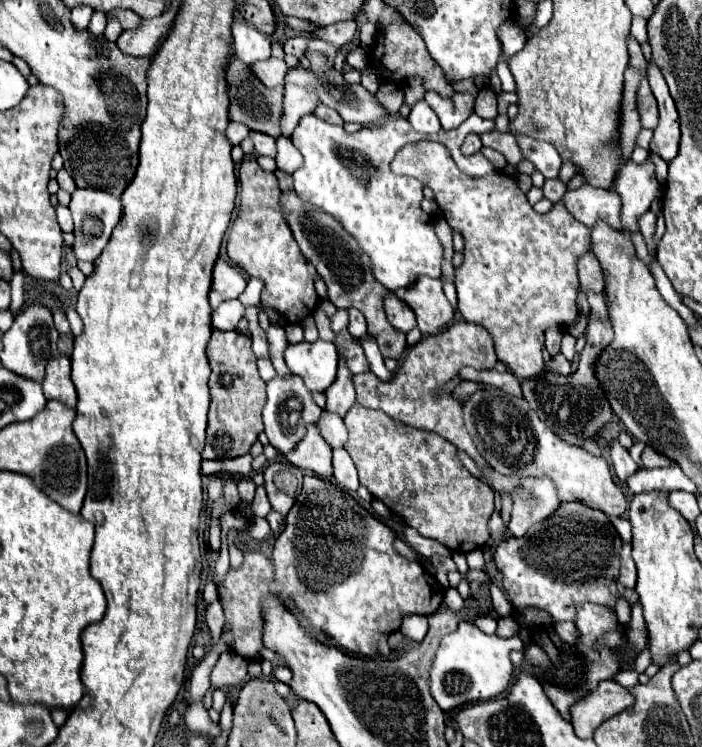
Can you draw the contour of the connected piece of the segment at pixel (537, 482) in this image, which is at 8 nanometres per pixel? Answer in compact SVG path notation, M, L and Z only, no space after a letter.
M490 470L488 484L498 494L504 490L510 492L514 500L514 508L512 508L512 520L508 528L516 538L524 536L532 524L546 520L560 506L556 488L548 478L518 478L518 476L504 476Z

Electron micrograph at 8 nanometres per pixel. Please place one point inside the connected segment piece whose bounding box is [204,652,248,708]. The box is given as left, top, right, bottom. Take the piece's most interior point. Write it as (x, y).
(230, 670)

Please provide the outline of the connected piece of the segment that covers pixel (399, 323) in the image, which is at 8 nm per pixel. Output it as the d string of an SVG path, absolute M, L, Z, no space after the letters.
M392 292L384 298L384 310L386 310L388 322L396 330L408 334L410 330L416 328L416 316L414 316L414 312L406 304L402 304L402 300L398 300Z

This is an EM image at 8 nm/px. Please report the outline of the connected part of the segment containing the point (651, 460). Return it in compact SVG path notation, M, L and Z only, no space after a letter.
M650 446L644 448L642 452L642 462L644 462L644 468L664 468L664 466L672 466L674 462L668 460L666 456L658 454L656 450L652 450Z

